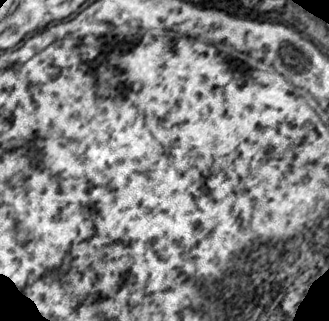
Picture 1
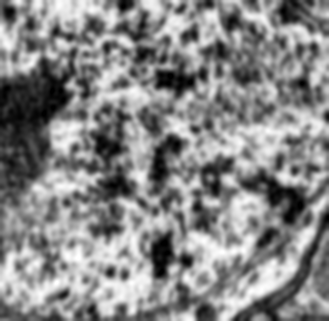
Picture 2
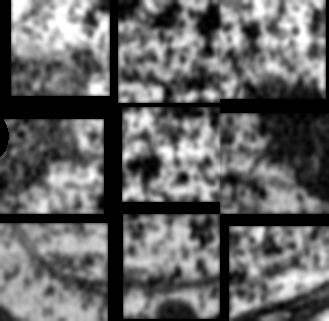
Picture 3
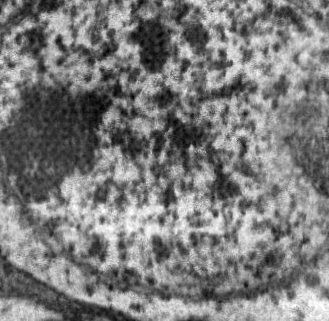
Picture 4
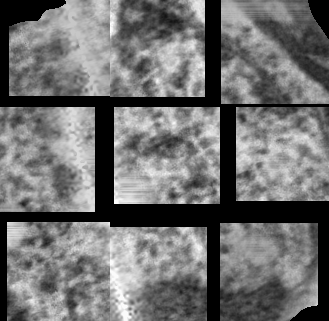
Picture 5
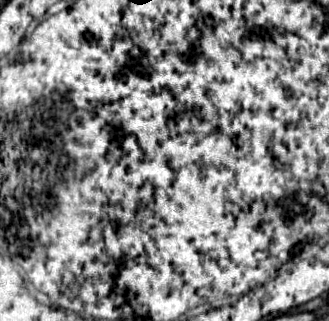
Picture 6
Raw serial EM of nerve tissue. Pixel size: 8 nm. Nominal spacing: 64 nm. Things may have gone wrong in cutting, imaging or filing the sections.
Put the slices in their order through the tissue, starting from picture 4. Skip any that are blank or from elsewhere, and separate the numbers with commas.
4, 3, 6, 1, 5, 2

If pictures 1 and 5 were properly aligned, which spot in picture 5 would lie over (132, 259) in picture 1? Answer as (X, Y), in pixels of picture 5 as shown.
(100, 250)

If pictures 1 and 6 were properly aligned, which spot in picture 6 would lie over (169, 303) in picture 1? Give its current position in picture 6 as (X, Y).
(94, 80)

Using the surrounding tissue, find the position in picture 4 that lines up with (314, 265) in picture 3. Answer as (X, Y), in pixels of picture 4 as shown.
(46, 263)

